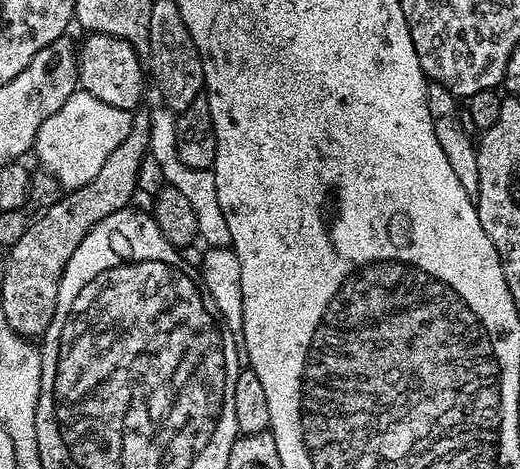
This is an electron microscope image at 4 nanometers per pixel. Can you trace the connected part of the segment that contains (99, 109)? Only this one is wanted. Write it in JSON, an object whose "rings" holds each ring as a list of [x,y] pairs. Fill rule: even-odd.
{"rings":[[[76,89],[49,120],[41,124],[33,145],[33,154],[39,157],[38,165],[49,171],[64,191],[81,188],[101,172],[101,164],[129,135],[132,115],[132,111],[113,108],[113,104],[105,104],[97,100],[97,96]]]}

